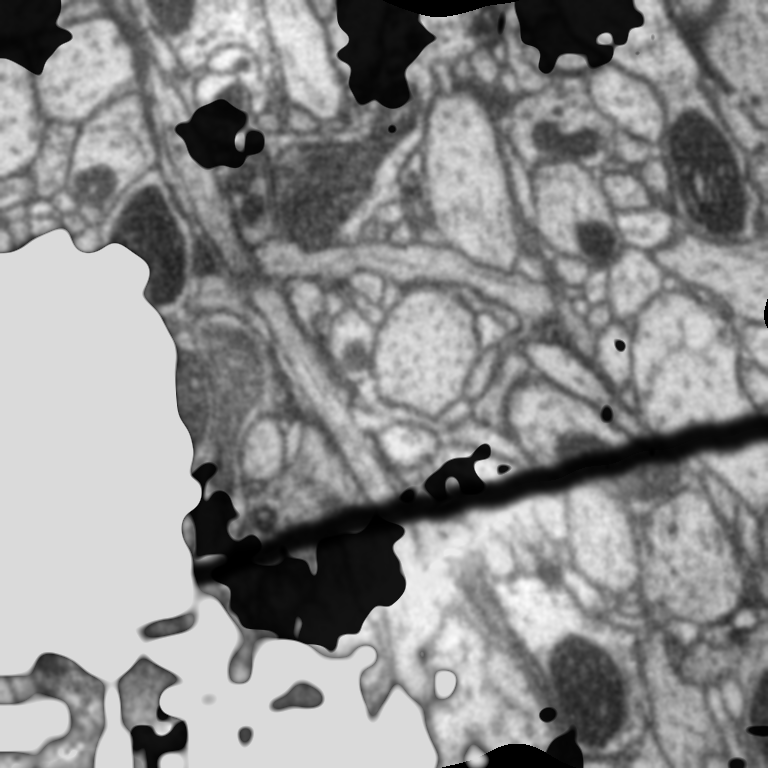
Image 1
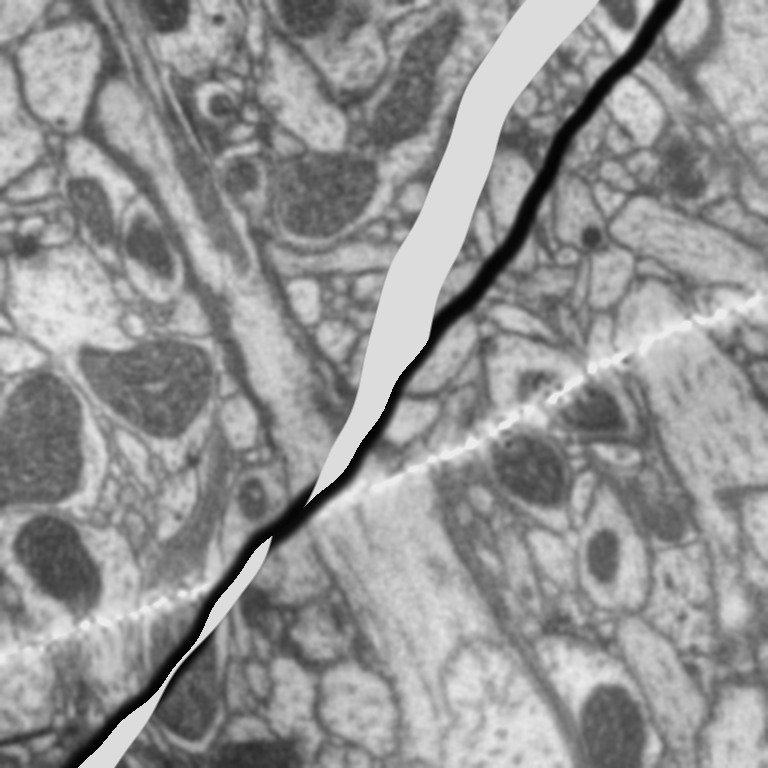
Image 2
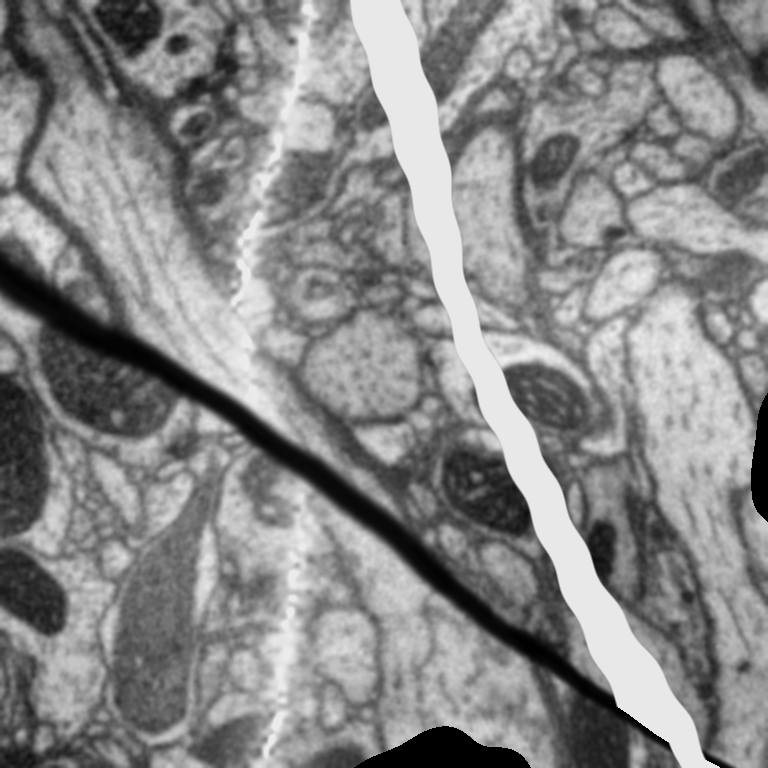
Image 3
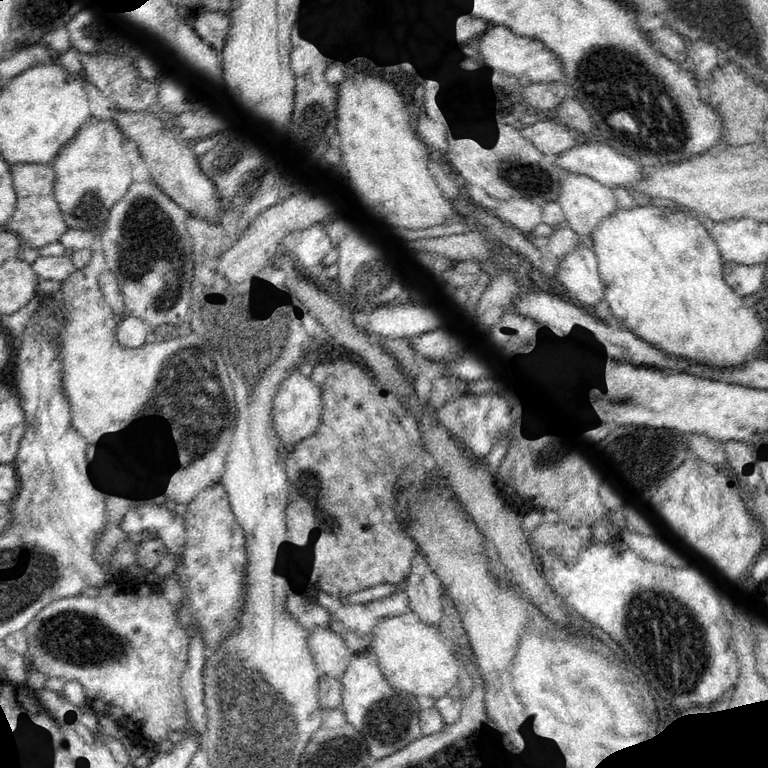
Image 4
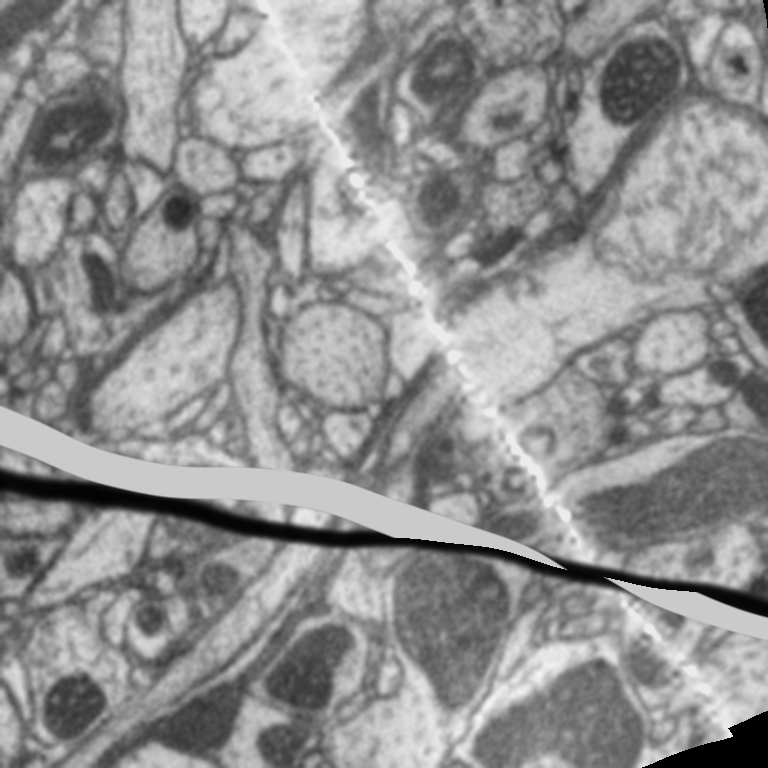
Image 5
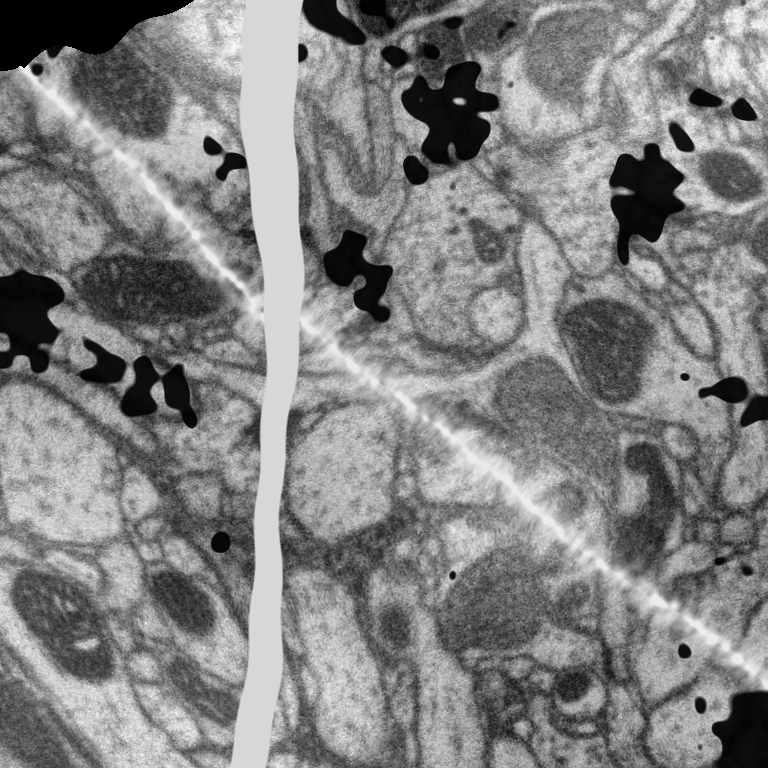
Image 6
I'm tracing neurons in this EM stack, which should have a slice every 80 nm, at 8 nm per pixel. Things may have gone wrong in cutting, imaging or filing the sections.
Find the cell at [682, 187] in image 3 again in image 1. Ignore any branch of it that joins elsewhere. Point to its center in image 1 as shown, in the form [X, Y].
[759, 284]

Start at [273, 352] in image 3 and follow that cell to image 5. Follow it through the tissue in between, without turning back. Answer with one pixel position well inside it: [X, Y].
[345, 433]

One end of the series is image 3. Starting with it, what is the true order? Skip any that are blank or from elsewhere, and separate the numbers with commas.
3, 2, 5, 1, 4, 6

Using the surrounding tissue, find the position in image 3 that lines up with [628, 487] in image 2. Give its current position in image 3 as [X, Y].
[613, 483]

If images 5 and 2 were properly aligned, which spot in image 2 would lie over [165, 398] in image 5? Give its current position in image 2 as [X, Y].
[498, 196]

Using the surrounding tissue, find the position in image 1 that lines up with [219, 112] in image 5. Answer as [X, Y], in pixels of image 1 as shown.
[679, 335]

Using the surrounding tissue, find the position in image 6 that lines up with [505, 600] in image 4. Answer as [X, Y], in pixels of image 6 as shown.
[337, 149]

